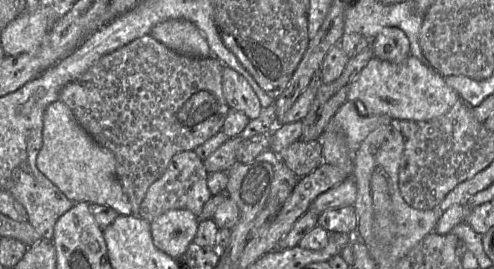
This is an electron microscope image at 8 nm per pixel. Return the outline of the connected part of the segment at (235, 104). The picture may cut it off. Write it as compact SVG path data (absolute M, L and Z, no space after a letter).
M226 65L222 69L222 89L229 108L244 113L250 120L259 116L262 107L252 87L241 74Z

